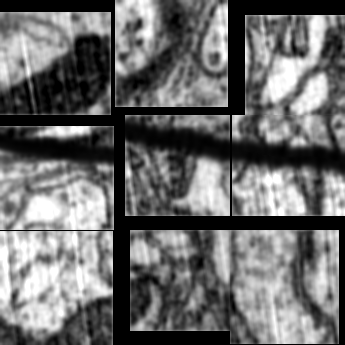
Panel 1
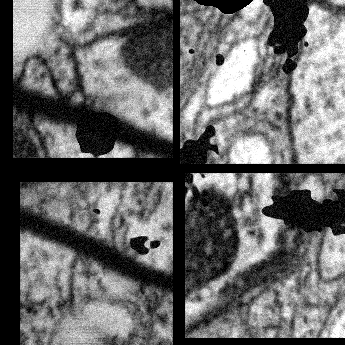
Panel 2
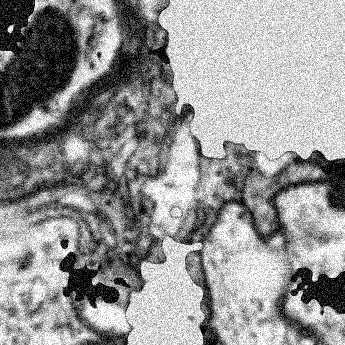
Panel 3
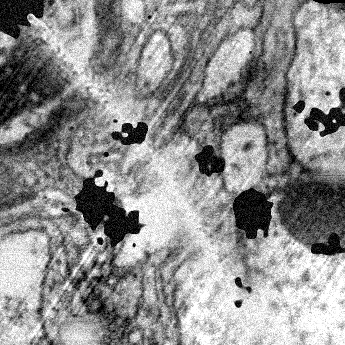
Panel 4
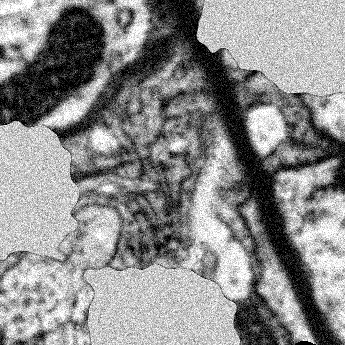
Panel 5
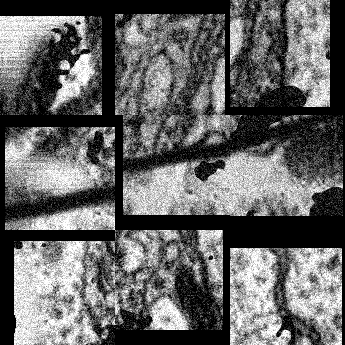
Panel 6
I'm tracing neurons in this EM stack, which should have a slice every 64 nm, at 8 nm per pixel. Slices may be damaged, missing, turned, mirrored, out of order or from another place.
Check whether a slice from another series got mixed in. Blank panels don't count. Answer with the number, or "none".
none

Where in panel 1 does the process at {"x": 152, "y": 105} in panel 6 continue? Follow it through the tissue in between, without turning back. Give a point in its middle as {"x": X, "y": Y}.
{"x": 216, "y": 48}

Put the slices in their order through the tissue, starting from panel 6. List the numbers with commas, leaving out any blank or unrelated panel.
6, 4, 2, 3, 5, 1

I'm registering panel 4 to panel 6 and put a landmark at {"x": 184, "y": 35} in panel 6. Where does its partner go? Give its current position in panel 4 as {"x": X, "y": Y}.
{"x": 183, "y": 16}

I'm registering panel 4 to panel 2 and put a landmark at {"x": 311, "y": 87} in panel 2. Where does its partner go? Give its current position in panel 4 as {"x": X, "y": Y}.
{"x": 307, "y": 85}

